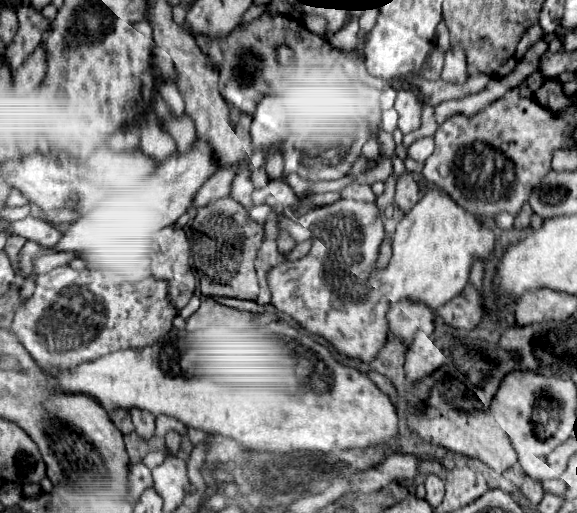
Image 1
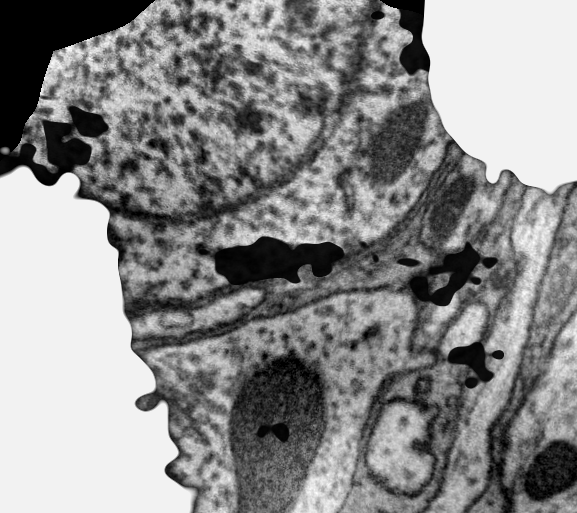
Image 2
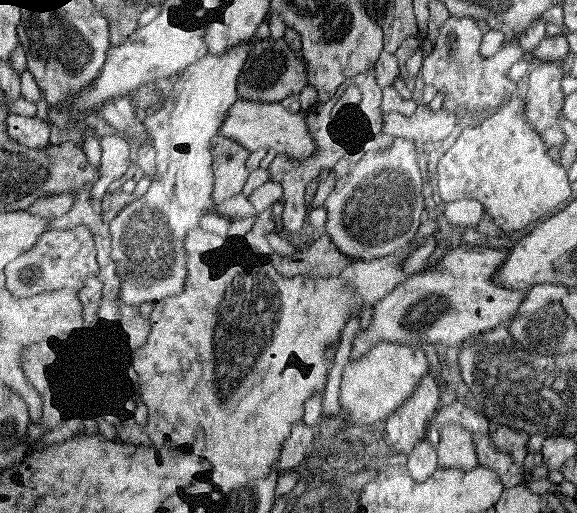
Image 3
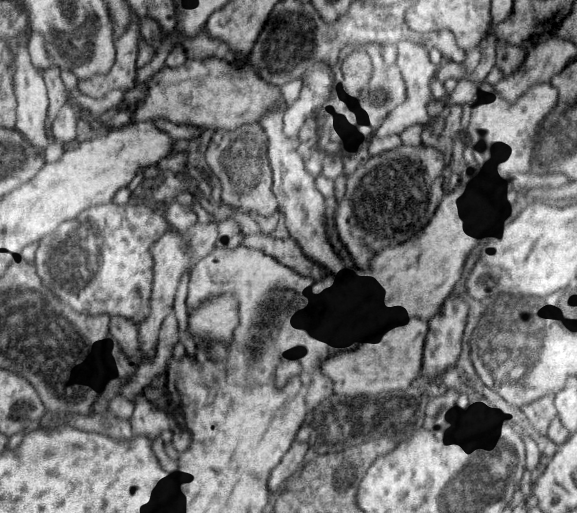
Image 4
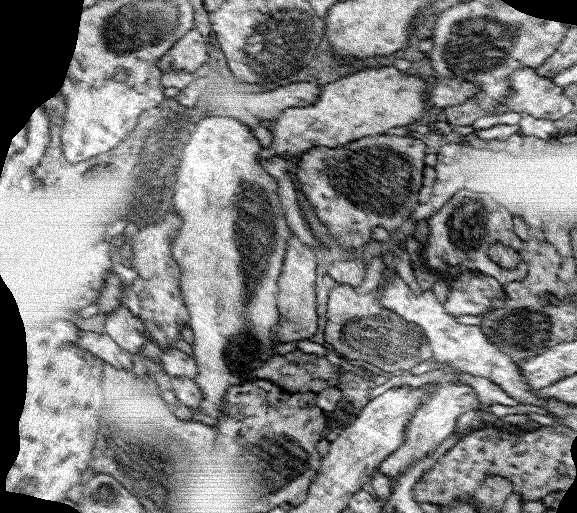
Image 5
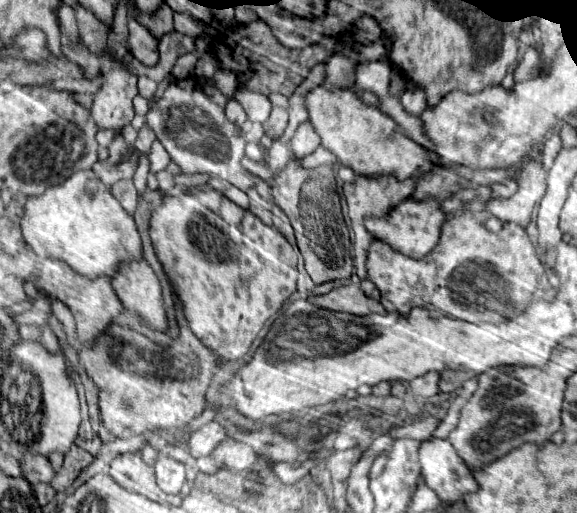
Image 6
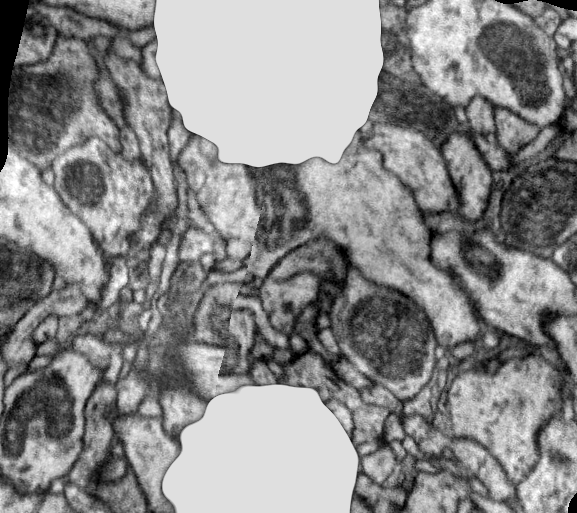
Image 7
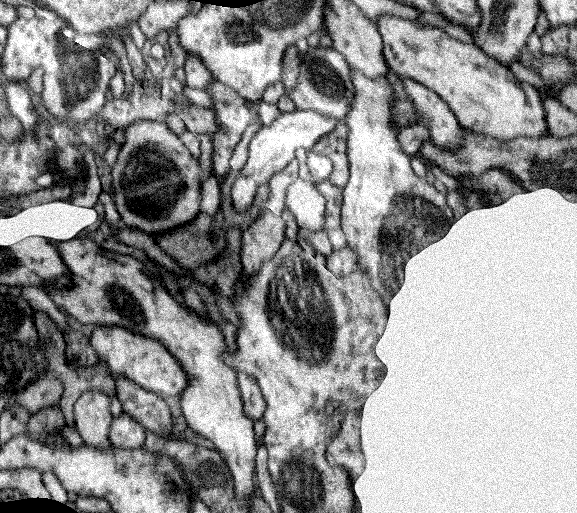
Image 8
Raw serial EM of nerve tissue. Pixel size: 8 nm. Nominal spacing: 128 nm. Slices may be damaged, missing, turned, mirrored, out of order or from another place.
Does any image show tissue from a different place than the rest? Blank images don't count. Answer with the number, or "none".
2

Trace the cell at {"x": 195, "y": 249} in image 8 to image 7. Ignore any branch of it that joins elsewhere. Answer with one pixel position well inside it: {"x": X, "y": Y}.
{"x": 321, "y": 257}

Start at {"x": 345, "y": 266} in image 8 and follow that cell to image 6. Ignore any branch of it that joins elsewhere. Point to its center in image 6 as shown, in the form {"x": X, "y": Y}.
{"x": 411, "y": 228}

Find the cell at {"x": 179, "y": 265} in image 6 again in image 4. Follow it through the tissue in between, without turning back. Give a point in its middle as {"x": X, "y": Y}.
{"x": 390, "y": 199}

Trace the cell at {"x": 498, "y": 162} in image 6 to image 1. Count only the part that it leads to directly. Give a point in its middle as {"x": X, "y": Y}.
{"x": 65, "y": 191}

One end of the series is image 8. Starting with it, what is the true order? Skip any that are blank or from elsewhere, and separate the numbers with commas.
8, 3, 7, 4, 5, 1, 6

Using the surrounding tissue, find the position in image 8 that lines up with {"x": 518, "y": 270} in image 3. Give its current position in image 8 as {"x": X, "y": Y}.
{"x": 24, "y": 257}

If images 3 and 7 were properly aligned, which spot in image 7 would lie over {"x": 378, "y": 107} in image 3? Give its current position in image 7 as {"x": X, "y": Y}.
{"x": 370, "y": 433}

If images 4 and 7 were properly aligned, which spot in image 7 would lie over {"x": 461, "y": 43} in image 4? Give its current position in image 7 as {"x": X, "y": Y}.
{"x": 427, "y": 485}

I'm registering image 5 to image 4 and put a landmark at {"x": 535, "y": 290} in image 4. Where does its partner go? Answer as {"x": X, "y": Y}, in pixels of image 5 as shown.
{"x": 324, "y": 22}

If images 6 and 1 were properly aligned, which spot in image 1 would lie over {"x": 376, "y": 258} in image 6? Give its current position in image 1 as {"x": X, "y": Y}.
{"x": 172, "y": 288}

